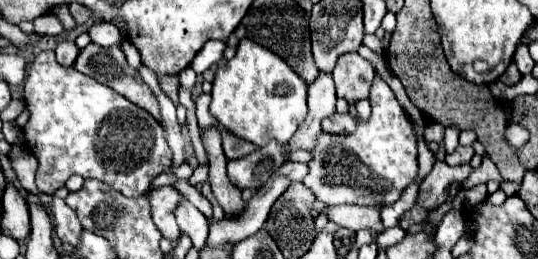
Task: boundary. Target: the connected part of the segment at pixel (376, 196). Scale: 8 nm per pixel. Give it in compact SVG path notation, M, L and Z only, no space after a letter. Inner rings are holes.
M376 76L374 86L370 90L370 102L372 102L372 114L368 120L362 120L360 116L356 116L356 130L352 134L318 134L316 138L316 146L310 152L312 160L308 162L308 174L302 180L302 184L306 188L312 190L312 194L316 196L318 202L322 204L366 204L366 206L386 206L386 204L394 204L402 190L416 178L418 174L418 162L416 162L416 132L414 126L406 114L406 110L402 108L402 104L396 100L396 96L392 94L392 90L388 88L388 84L384 84L380 80L380 76Z

